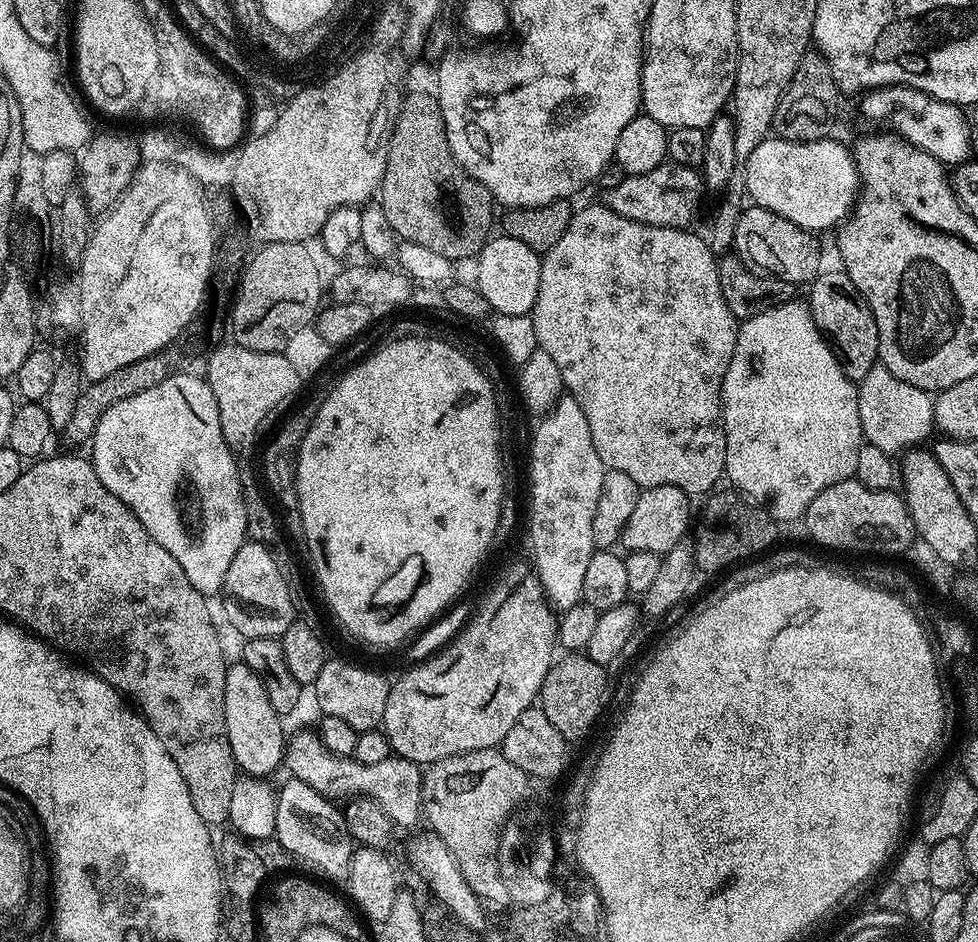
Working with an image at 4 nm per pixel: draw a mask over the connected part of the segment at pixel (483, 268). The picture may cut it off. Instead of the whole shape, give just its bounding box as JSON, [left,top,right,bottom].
[475,234,541,315]

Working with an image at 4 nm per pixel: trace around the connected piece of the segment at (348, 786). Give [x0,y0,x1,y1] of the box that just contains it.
[286,731,424,829]

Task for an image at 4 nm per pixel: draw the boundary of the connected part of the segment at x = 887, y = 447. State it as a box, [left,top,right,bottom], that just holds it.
[859,365,935,456]

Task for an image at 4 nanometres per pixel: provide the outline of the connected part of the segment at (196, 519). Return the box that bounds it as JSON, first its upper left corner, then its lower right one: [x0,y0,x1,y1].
[90,371,248,598]

